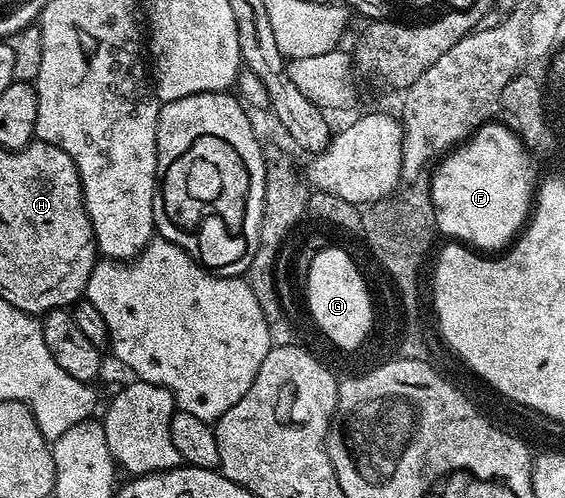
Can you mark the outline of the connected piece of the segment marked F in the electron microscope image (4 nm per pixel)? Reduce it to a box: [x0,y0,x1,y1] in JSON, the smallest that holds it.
[431,124,535,252]

